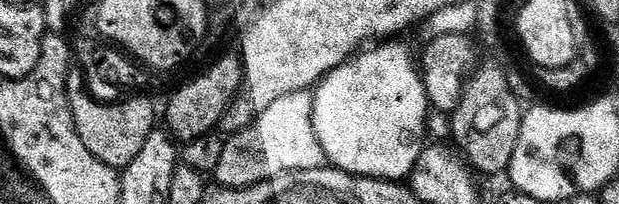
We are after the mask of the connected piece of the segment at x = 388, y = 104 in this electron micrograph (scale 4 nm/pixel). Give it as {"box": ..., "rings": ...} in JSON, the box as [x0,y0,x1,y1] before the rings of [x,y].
{"box":[311,45,429,181],"rings":[[[379,45],[376,51],[364,50],[356,54],[319,80],[311,100],[311,124],[322,154],[328,155],[331,158],[328,160],[340,171],[351,175],[369,175],[373,179],[403,181],[410,176],[417,157],[421,157],[423,152],[429,104],[416,60],[414,63],[403,47],[383,46],[387,45]]]}

